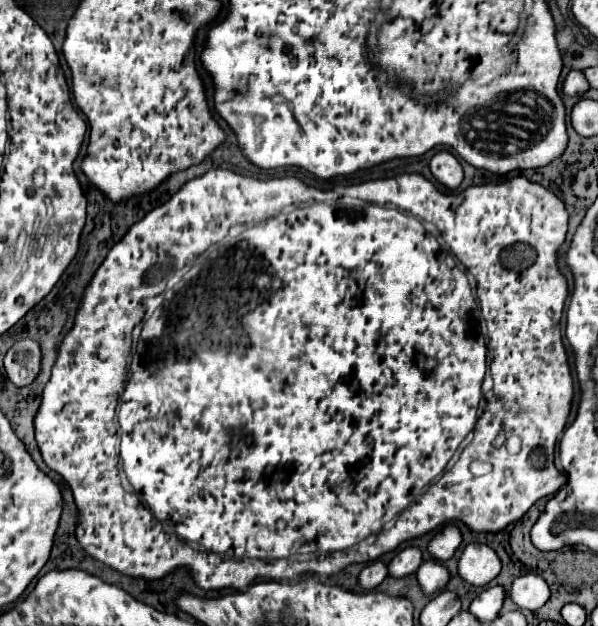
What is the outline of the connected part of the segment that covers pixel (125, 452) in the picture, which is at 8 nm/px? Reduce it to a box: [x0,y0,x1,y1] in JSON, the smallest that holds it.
[34,169,574,591]

